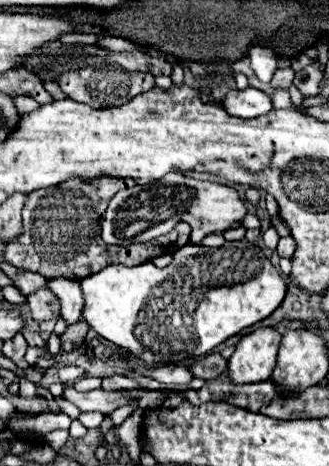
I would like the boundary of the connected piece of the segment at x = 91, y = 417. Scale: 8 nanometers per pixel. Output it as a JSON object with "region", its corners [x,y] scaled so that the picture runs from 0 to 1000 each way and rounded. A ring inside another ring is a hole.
{"region":[[[246,884],[237,899],[264,921],[301,918],[316,901],[316,891],[298,884]]]}

